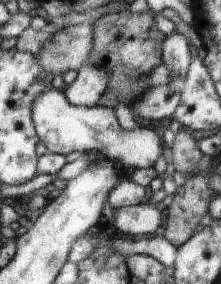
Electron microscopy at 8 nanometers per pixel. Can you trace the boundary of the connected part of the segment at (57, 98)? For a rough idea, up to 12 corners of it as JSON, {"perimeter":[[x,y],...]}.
{"perimeter":[[46,91],[33,107],[50,152],[153,167],[160,127],[127,131],[114,109]]}

